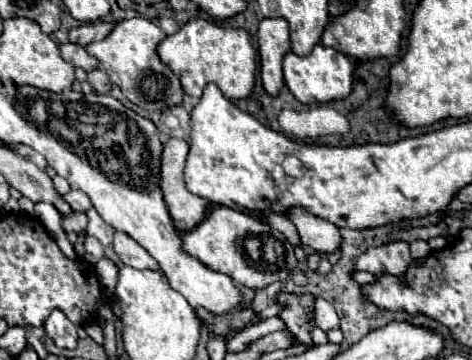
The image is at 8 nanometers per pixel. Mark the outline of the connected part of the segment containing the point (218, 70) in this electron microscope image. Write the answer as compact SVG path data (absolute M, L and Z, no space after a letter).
M193 18L173 36L167 36L157 46L159 58L179 76L185 94L199 98L203 88L213 82L229 100L247 98L255 80L255 48L243 28L213 24L205 18Z

